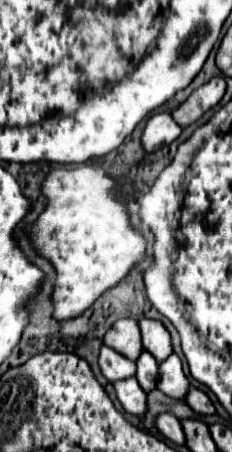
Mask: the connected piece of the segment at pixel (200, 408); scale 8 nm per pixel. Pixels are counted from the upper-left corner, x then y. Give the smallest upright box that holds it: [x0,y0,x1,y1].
[185,389,215,415]

